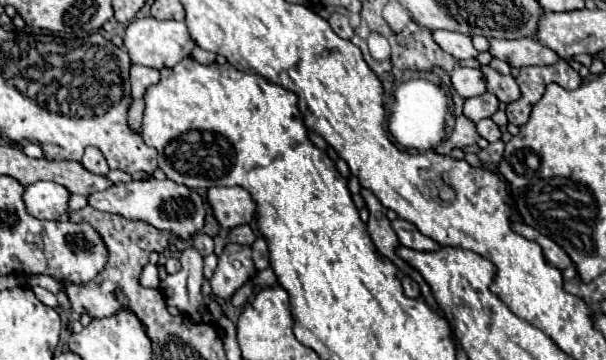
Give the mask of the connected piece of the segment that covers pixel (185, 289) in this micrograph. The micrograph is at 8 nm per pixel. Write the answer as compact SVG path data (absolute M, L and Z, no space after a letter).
M188 245L180 255L180 263L182 269L176 275L168 275L160 283L160 291L168 305L176 305L184 315L190 315L204 303L200 295L200 285L204 281L202 255L194 245Z

